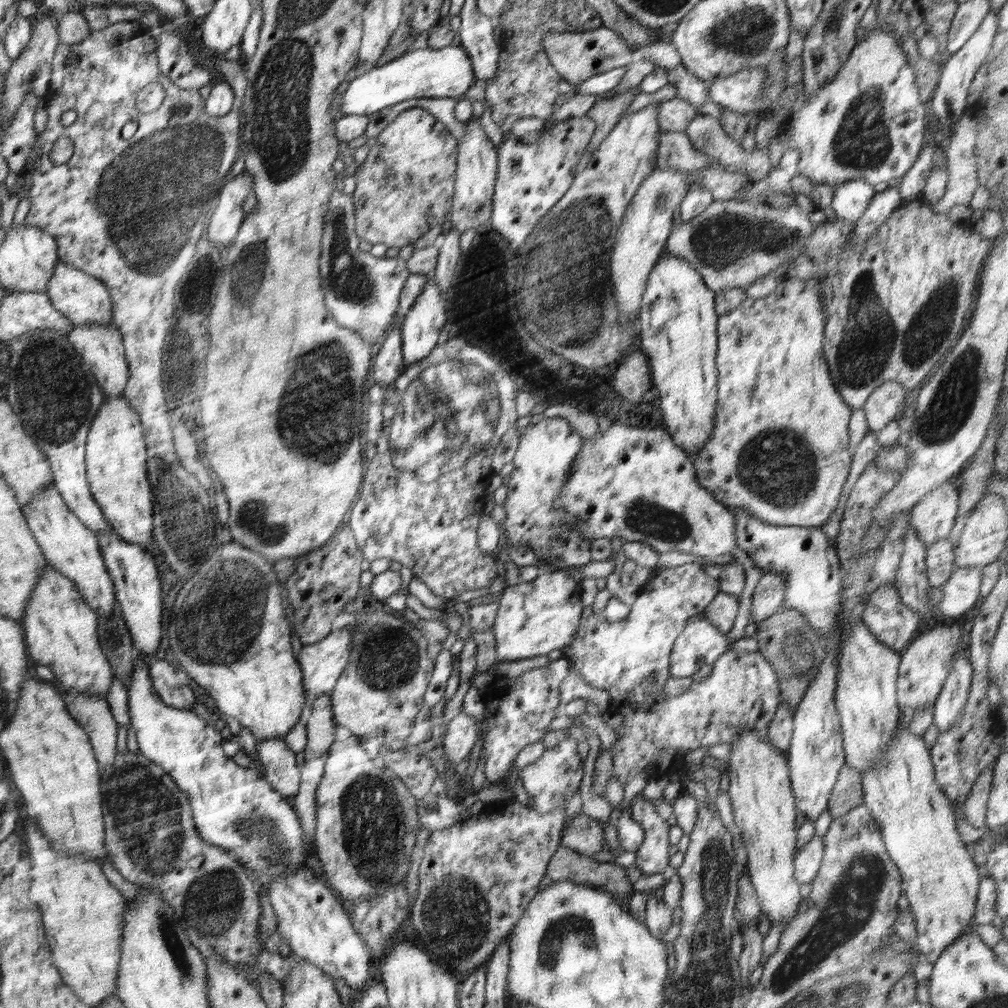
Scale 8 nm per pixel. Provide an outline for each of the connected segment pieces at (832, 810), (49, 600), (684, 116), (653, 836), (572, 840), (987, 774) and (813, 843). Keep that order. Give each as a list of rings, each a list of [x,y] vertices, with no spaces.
[[[844,765],[829,795],[827,810],[833,819],[844,816],[863,804],[862,774],[856,768]]]
[[[49,564],[32,594],[21,622],[32,661],[50,667],[62,691],[74,690],[106,698],[113,686],[114,673],[100,650],[97,613],[89,608],[75,583]]]
[[[674,98],[658,103],[657,115],[660,131],[686,132],[688,123],[697,116],[697,110],[688,100]]]
[[[640,793],[632,800],[630,808],[632,818],[644,830],[644,841],[635,852],[634,864],[646,875],[663,873],[670,860],[668,831],[671,823],[658,815],[654,801],[642,798]]]
[[[580,813],[572,818],[561,831],[560,846],[568,847],[590,857],[604,850],[604,838],[607,837],[600,821]]]
[[[994,764],[984,768],[984,771],[978,775],[978,779],[972,785],[970,795],[964,802],[963,818],[974,827],[985,826],[985,814],[987,811],[987,802],[989,800],[992,788],[992,774],[994,774]]]
[[[814,835],[796,853],[794,859],[794,878],[798,884],[812,882],[818,874],[824,854],[824,840],[822,836]]]

